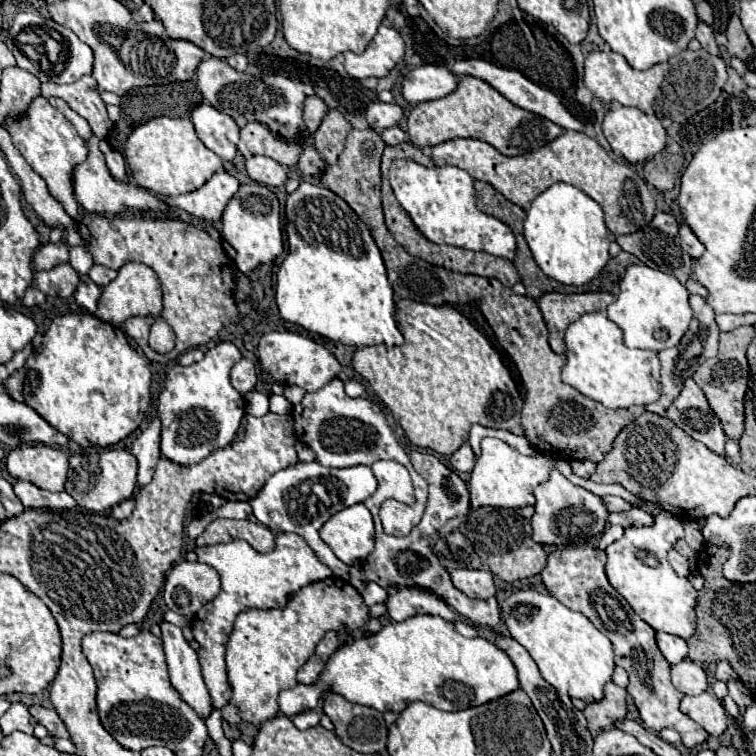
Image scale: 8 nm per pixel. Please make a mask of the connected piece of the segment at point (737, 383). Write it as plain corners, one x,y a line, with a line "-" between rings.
751,325
739,327
731,333
721,333
717,357
703,361
703,365
699,365
699,369
693,373
695,383
701,387
713,413
719,417
725,435
733,441
739,441
743,433
743,395
747,391
747,379
749,379
749,365
745,359
745,351
753,335
755,331

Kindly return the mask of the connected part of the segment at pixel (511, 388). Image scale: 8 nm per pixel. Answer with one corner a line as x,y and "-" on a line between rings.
403,299
397,303
397,311
395,311
395,319
397,319
397,327
399,331
403,333
405,337
405,343
401,347
385,347
385,345
375,345
375,347
359,347
355,353
353,353
353,367
355,371
365,377
371,385
371,389
377,393
377,397
389,407
389,411
393,413
393,417
401,423
407,439
417,445
417,447
425,447
425,449
433,449
441,455
451,455
455,453
463,443
467,443
469,439
469,429
473,423
479,423
483,427
491,427
491,429
505,429
505,431
511,431
515,435
523,435
523,427
521,427
521,407
523,407
523,399
521,394
517,391
517,385
511,377
509,369
503,365
500,354
495,346
493,346
459,311
455,311
453,307
433,307
433,305
425,305
425,303
417,303
417,301
409,301
409,299

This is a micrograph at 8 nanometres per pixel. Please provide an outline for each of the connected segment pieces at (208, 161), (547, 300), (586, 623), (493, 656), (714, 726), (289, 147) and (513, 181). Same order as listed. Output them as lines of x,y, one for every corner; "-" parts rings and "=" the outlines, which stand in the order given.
157,117
139,125
125,143
125,161
137,185
161,195
181,195
199,189
213,173
223,169
223,161
207,149
189,119
=
609,292
545,293
539,299
539,309
549,329
549,345
555,353
565,353
563,335
569,323
585,313
603,313
605,307
615,301
=
525,589
525,591
511,593
503,601
501,617
503,617
511,637
529,651
529,655
537,663
537,667
539,667
539,671
541,671
541,675
547,683
551,683
555,689
567,689
569,697
583,699
585,703
593,703
593,701
603,699
605,683
611,681
611,675
613,675
613,669
615,669
613,649
611,649
611,641
607,639
607,635
597,631
583,613
567,609
563,603
553,599
549,593
539,593
535,589
=
415,615
409,617
407,621
391,621
381,627
371,637
359,637
353,641
347,641
341,645
327,661
325,669
321,671
319,679
313,685
303,685
299,683
293,689
281,691
279,695
279,707
287,717
295,717
303,711
313,711
319,707
321,695
325,691
339,693
351,703
373,707
381,713
385,711
395,711
401,713
409,703
413,701
423,701
429,703
441,711
461,711
467,707
483,705
487,701
493,701
497,697
507,695
509,691
515,691
519,687
517,681
517,669
509,655
499,649
495,643
483,639
483,637
463,637
453,629
453,623
443,621
441,617
435,615
=
709,691
695,697
683,697
681,711
689,715
697,725
701,725
713,737
719,737
727,729
725,709
721,701
=
259,121
247,123
240,130
240,141
237,148
244,157
267,155
287,167
295,167
299,161
299,155
303,153
303,143
283,141
281,137
275,137
267,129
267,125
263,125
=
563,131
541,149
517,157
505,157
495,147
479,139
451,139
439,143
431,149
431,157
437,167
453,165
467,171
473,179
493,185
511,203
523,207
525,211
529,209
529,203
553,183
571,183
603,207
607,229
613,235
635,233
655,215
655,199
637,171
631,165
611,159
611,155
593,137
579,131

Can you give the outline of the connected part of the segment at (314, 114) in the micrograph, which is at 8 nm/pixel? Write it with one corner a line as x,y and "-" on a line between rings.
311,95
307,97
307,101
303,103
303,115
305,115
305,129
309,129
309,135
315,133
315,129
321,125
323,117
327,115
327,105
321,97

